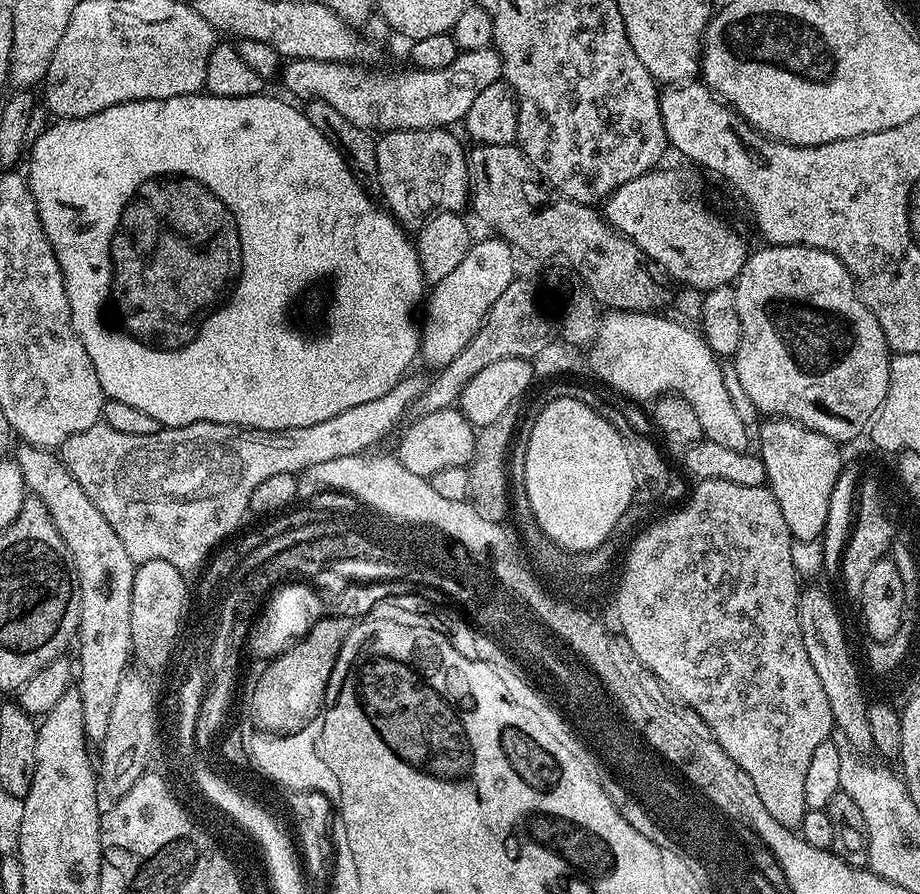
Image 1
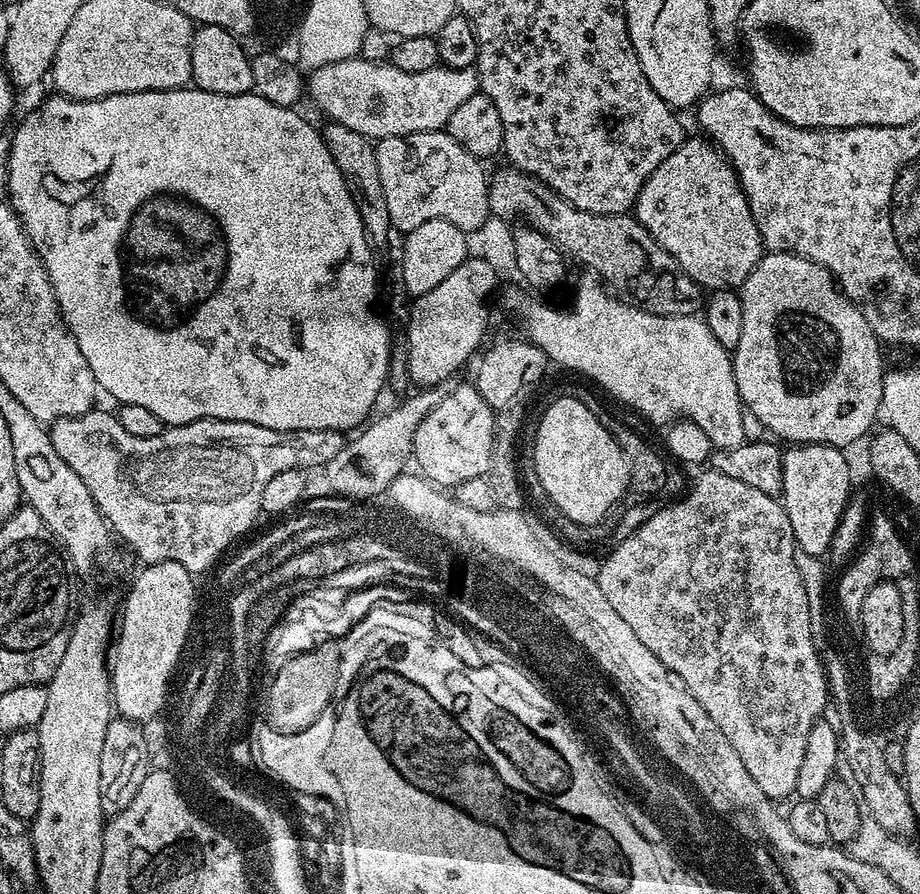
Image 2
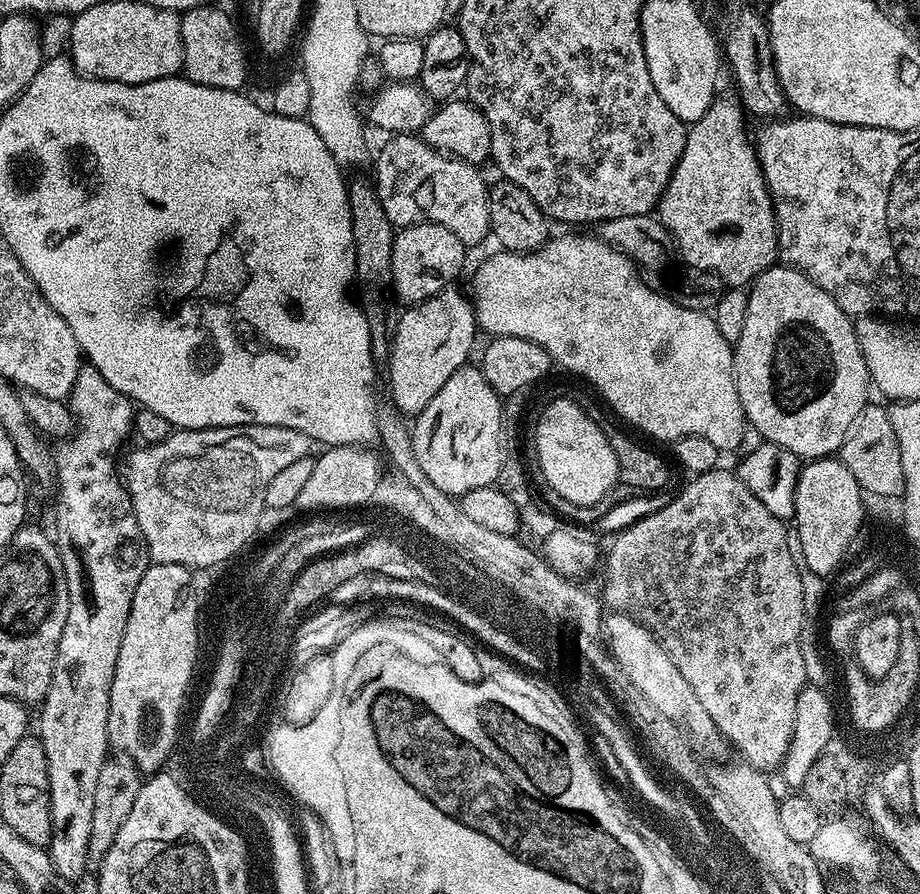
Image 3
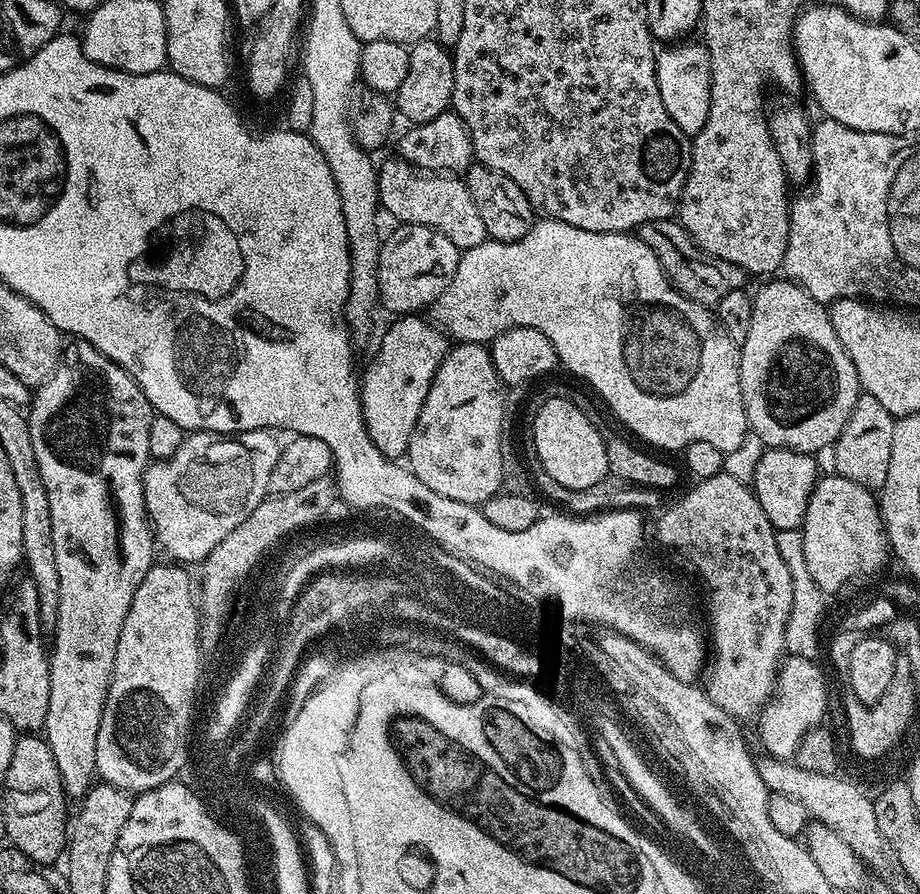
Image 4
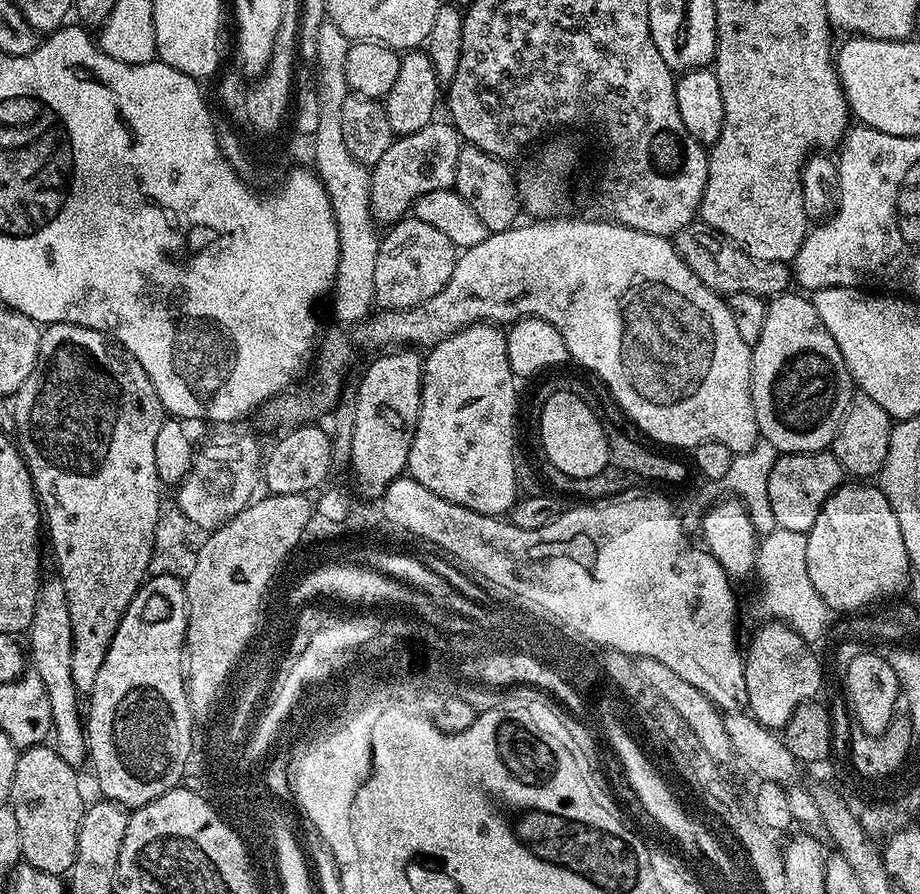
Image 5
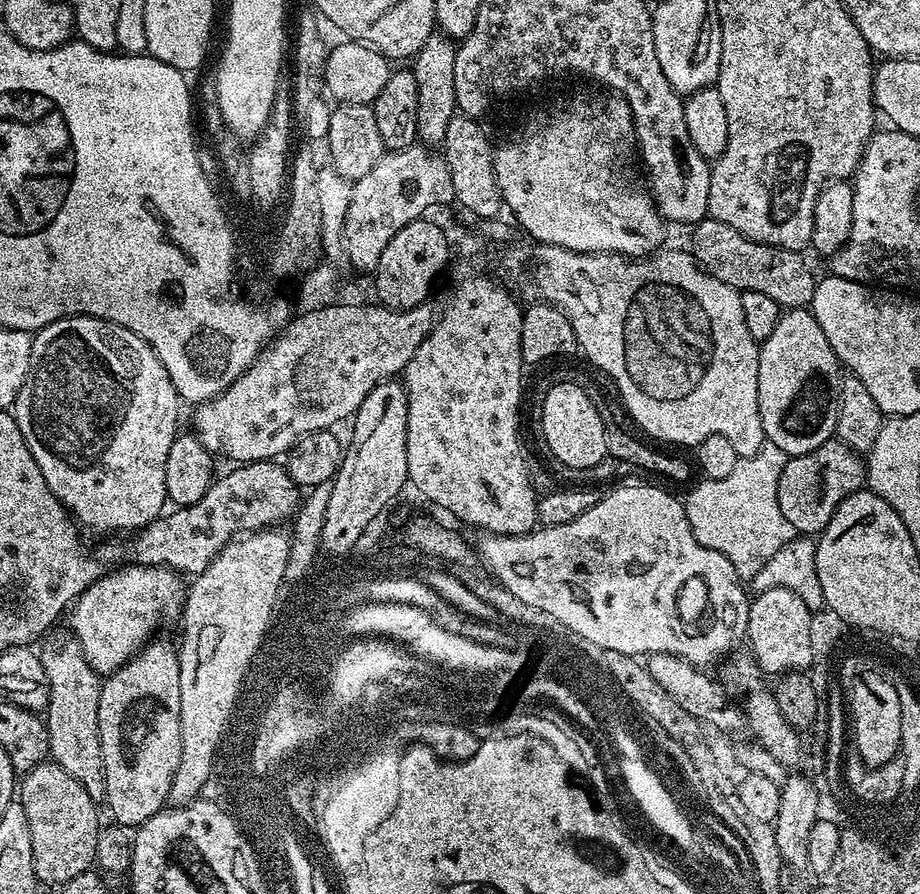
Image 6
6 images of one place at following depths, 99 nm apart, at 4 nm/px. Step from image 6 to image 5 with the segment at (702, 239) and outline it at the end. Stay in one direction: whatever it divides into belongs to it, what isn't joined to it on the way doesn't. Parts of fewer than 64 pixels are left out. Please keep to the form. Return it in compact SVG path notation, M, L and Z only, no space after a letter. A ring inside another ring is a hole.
M703 226L684 228L676 233L674 243L676 253L684 259L686 266L690 266L690 270L705 286L725 298L739 292L749 292L765 298L782 296L789 291L788 283L791 285L794 280L793 269L787 263L750 258L735 244L726 242L724 237L717 236L715 232Z

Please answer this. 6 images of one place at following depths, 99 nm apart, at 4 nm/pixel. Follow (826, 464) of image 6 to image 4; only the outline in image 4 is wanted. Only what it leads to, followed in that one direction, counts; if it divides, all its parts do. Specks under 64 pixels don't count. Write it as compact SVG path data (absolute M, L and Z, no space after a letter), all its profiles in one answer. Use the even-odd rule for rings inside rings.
M768 448L762 454L754 470L750 487L755 492L766 518L780 531L794 531L804 523L806 506L822 469L816 465L817 457L806 452L795 452L793 448Z

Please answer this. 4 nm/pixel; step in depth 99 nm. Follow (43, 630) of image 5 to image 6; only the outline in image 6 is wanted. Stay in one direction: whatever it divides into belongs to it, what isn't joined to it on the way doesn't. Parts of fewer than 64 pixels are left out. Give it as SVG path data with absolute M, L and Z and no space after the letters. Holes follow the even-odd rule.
M65 634L61 640L43 641L44 649L38 655L42 670L48 679L48 750L51 759L70 778L82 782L86 794L100 802L104 798L104 771L102 770L102 746L98 738L98 698L100 697L101 677L88 665L82 654L79 640Z

